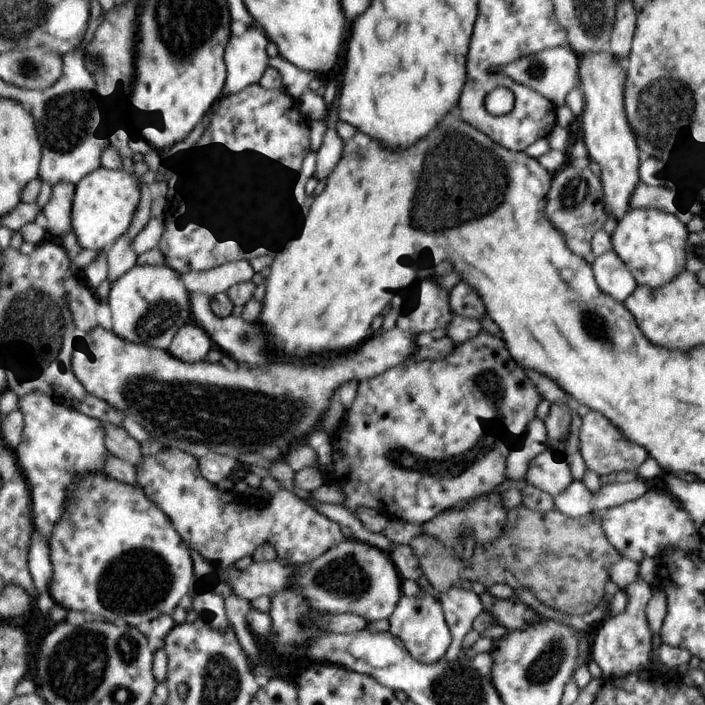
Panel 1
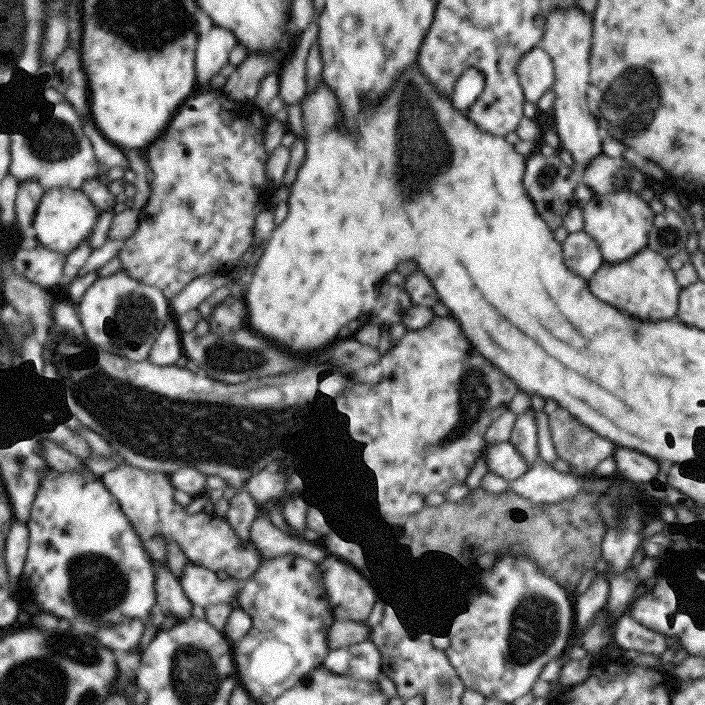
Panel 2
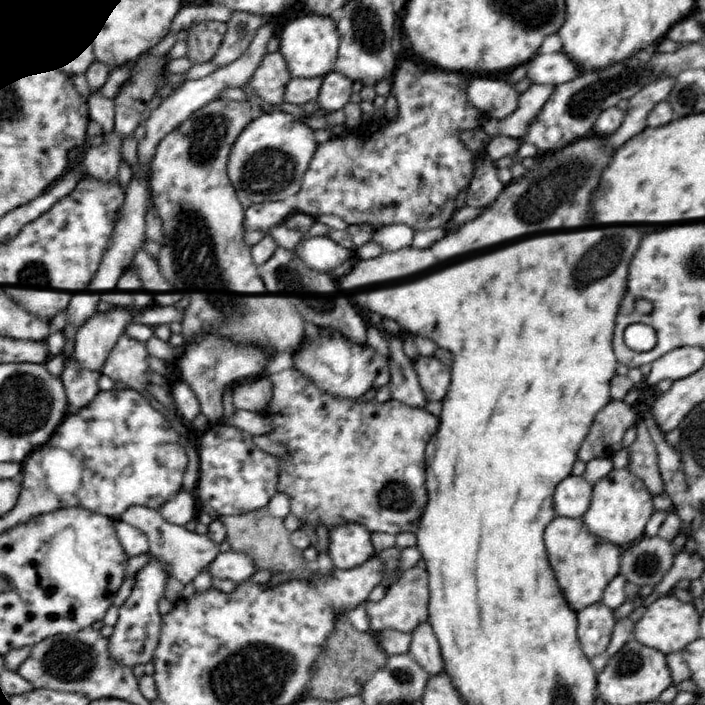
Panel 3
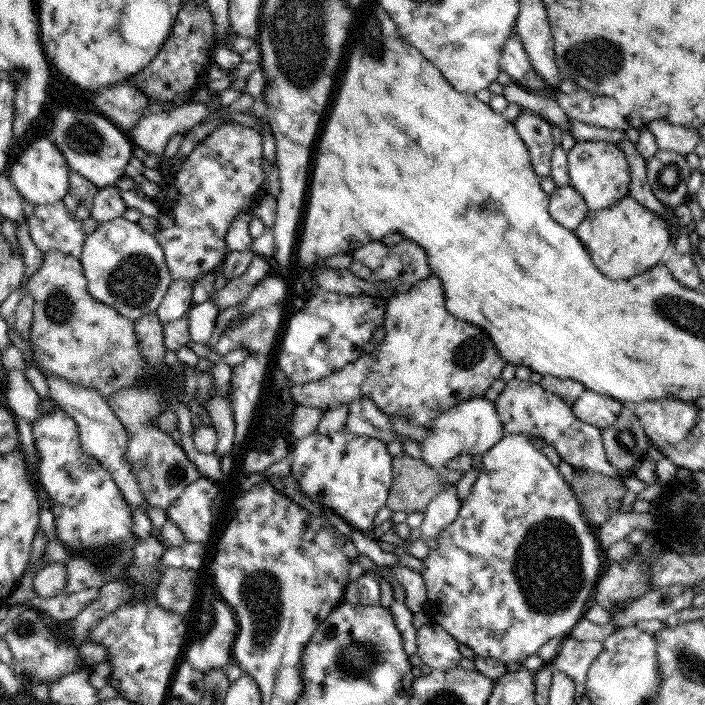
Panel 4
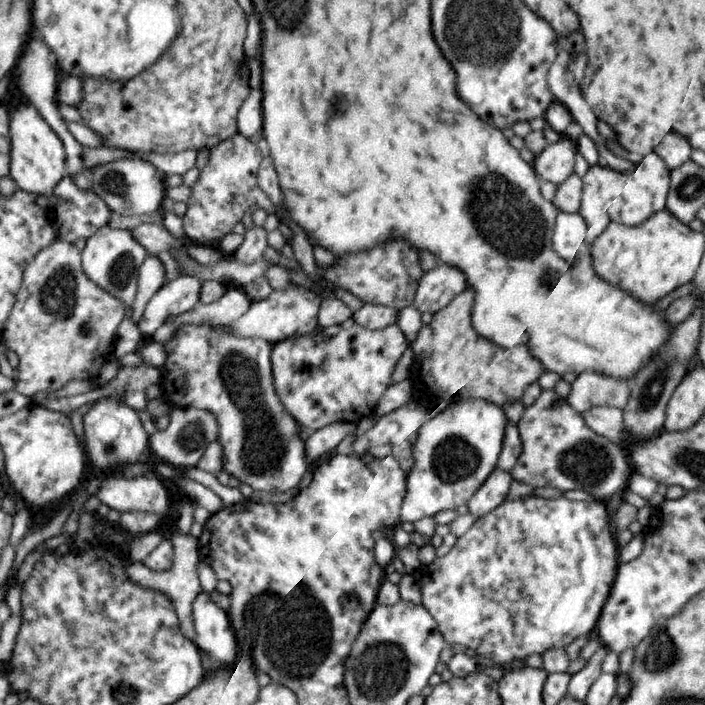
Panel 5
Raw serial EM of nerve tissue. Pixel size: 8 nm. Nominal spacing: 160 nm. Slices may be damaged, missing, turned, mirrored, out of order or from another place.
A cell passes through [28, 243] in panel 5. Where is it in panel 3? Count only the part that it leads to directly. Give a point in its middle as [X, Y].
[204, 42]

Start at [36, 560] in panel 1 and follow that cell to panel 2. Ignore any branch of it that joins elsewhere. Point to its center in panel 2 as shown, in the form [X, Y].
[19, 545]

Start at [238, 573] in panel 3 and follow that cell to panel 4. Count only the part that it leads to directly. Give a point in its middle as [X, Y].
[442, 512]

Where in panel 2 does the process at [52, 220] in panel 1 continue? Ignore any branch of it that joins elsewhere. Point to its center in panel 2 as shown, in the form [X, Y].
[30, 195]

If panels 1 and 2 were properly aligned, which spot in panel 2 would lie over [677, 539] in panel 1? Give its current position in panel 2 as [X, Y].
[645, 527]

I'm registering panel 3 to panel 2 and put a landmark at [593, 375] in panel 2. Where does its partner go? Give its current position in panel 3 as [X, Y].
[474, 581]

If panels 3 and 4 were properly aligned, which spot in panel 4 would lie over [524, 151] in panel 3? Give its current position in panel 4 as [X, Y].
[251, 63]

